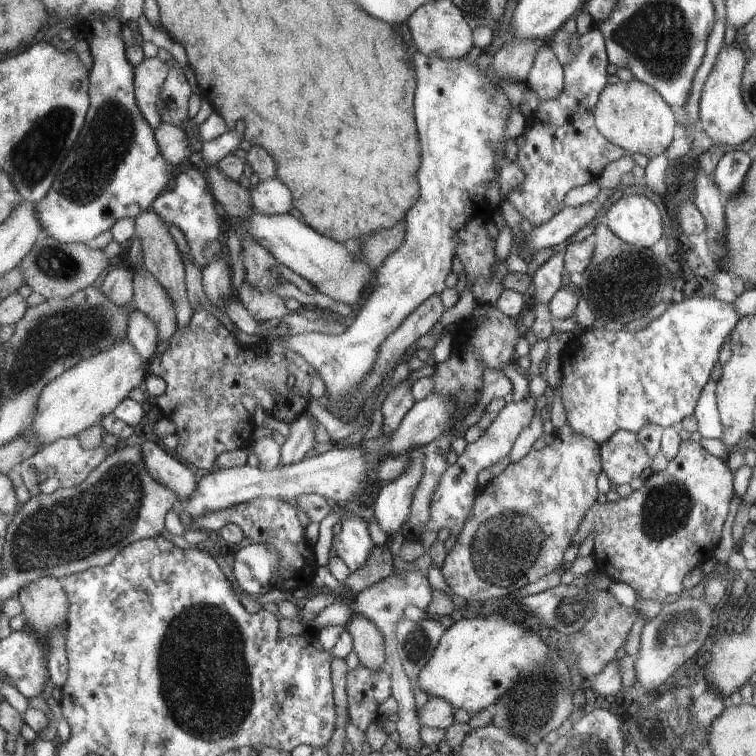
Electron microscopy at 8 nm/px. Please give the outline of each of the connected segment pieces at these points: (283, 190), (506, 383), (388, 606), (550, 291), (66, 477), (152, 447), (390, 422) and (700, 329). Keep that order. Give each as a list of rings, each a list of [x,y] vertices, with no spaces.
[[[276,176],[259,182],[251,190],[251,201],[255,211],[265,215],[285,215],[293,207],[292,191]]]
[[[488,368],[483,372],[481,397],[476,400],[472,410],[463,418],[459,433],[464,436],[467,429],[476,424],[492,400],[513,394],[512,381],[501,370]]]
[[[403,569],[399,573],[390,573],[387,577],[377,580],[374,584],[361,590],[354,595],[352,600],[344,600],[328,605],[319,616],[312,621],[311,628],[316,632],[325,626],[345,625],[348,620],[354,615],[363,614],[372,622],[375,622],[379,629],[385,635],[385,650],[389,658],[395,658],[397,646],[395,644],[396,627],[399,619],[403,615],[405,608],[408,605],[416,605],[424,609],[430,604],[433,599],[433,588],[428,584],[429,580],[424,575]]]
[[[565,251],[553,254],[533,275],[532,291],[530,295],[540,302],[549,304],[558,289],[562,287],[562,275],[565,274]]]
[[[62,437],[53,443],[44,445],[32,456],[25,458],[18,469],[22,480],[32,497],[39,494],[52,494],[58,489],[80,484],[109,456],[108,447],[100,445],[95,449],[86,449],[76,437]]]
[[[143,442],[141,450],[149,473],[177,494],[178,504],[194,492],[197,485],[196,476],[188,466],[173,458],[156,442]]]
[[[407,379],[388,392],[380,408],[383,416],[383,425],[381,426],[383,435],[390,434],[398,428],[401,420],[406,416],[408,410],[412,408],[415,401],[411,385],[408,384]]]
[[[686,297],[686,300],[667,306],[659,318],[655,318],[642,330],[634,332],[609,331],[607,329],[583,330],[571,340],[561,357],[562,402],[567,414],[567,425],[578,434],[604,444],[617,430],[637,433],[649,424],[672,427],[695,412],[700,392],[710,380],[710,370],[718,360],[724,338],[737,328],[741,316],[736,306],[718,299]]]

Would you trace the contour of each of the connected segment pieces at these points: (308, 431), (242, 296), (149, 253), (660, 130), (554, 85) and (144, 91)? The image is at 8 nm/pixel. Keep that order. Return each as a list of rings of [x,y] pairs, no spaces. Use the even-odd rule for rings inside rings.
[[[302,413],[291,426],[291,434],[282,444],[279,458],[279,466],[285,467],[289,464],[304,459],[304,454],[312,448],[314,439],[314,426],[310,423],[310,414]]]
[[[244,282],[236,294],[236,298],[250,311],[250,314],[260,323],[270,318],[280,319],[292,313],[284,304],[285,299],[272,291],[260,292],[257,287]]]
[[[149,211],[136,216],[134,238],[141,240],[144,268],[148,269],[166,289],[166,292],[175,304],[178,329],[183,329],[189,326],[195,310],[190,306],[188,294],[186,293],[185,270],[181,252],[168,231],[167,223],[158,218],[158,215],[158,213],[154,214],[154,212]]]
[[[633,79],[605,86],[593,111],[598,130],[610,142],[632,155],[644,154],[651,159],[664,153],[666,148],[673,144],[676,118],[670,107],[654,87]]]
[[[544,44],[536,53],[534,64],[526,82],[539,99],[555,99],[564,92],[565,71],[550,44]]]
[[[157,57],[145,58],[134,67],[134,98],[142,116],[151,126],[162,124],[158,100],[170,68]]]

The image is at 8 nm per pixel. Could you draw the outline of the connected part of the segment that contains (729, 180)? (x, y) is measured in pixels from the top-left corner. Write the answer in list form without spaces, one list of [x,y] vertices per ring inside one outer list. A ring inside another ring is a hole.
[[[728,151],[720,158],[712,175],[729,198],[741,190],[752,161],[744,151]]]

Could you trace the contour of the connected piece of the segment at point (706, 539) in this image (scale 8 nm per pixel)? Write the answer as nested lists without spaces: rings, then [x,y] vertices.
[[[683,440],[678,454],[669,461],[666,469],[658,473],[647,473],[644,485],[630,496],[616,503],[595,502],[574,534],[574,542],[581,544],[593,532],[595,549],[592,553],[596,559],[596,570],[606,574],[612,582],[626,582],[638,590],[643,599],[663,604],[666,596],[685,593],[685,577],[694,566],[714,557],[714,548],[720,540],[722,524],[726,520],[728,504],[734,493],[732,470],[726,466],[726,462],[708,454],[699,442]]]

